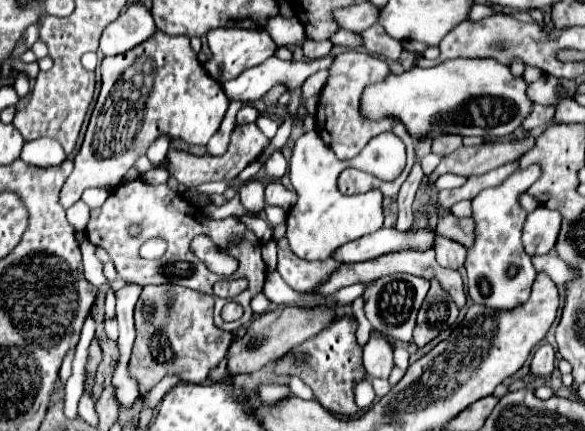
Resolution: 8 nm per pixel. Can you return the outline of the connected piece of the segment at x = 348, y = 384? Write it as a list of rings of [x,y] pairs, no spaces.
[[[345,315],[327,331],[323,329],[319,335],[307,339],[299,347],[293,347],[287,355],[283,355],[273,371],[275,375],[285,375],[285,377],[299,377],[305,385],[309,385],[317,397],[317,401],[331,413],[337,415],[355,415],[359,407],[355,405],[355,383],[367,379],[367,371],[363,367],[363,345],[357,343],[355,337],[357,323],[353,317]]]

